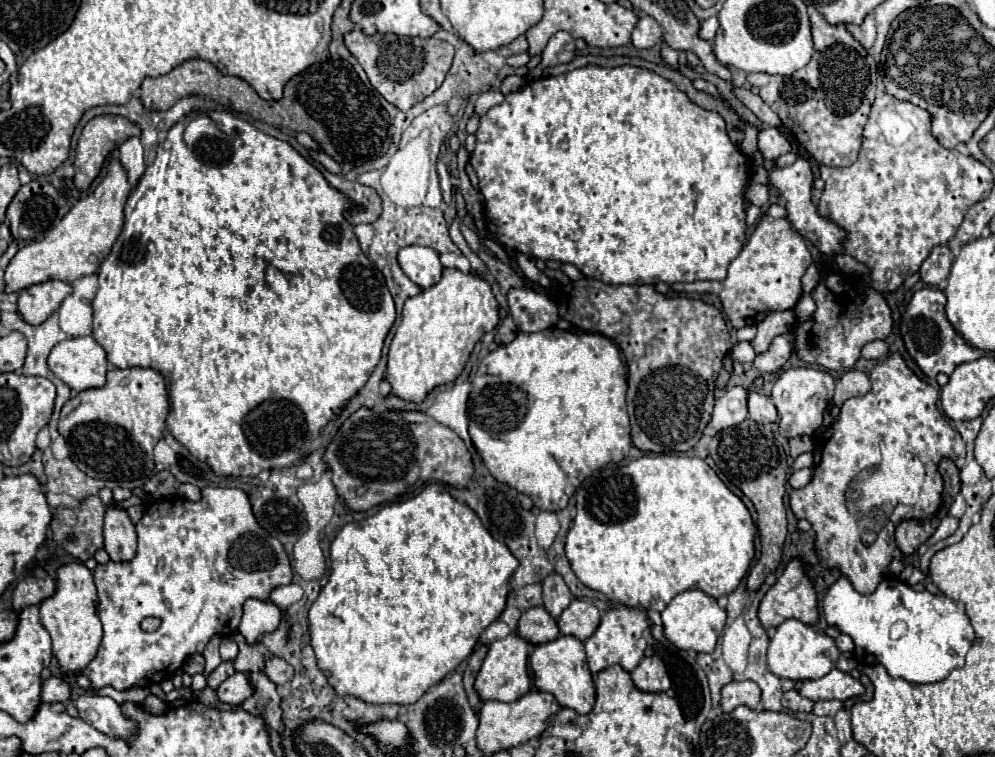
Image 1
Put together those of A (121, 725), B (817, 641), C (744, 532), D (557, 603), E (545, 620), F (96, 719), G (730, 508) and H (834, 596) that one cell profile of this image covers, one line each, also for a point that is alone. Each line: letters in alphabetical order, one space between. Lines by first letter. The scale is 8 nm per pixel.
A F
B
C G
D
E
H

